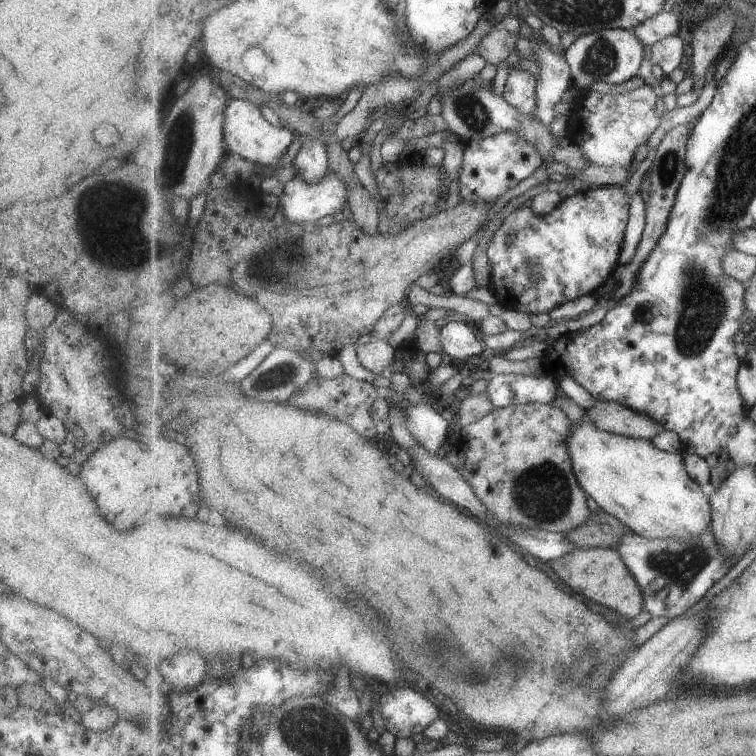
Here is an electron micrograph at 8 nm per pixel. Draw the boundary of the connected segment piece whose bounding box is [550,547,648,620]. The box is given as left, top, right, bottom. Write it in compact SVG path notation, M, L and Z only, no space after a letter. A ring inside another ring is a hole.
M616 547L576 548L550 564L578 593L611 607L625 618L633 620L648 609L647 598L641 584Z

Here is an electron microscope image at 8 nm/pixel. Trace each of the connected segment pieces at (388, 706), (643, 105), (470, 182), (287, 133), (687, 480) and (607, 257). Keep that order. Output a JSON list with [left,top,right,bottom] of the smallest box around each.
[[376,688,441,738],[569,85,662,169],[460,130,547,206],[225,99,298,167],[569,415,714,539],[487,185,632,314]]

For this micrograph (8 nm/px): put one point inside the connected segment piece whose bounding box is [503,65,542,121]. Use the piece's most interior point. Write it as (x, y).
(521, 86)

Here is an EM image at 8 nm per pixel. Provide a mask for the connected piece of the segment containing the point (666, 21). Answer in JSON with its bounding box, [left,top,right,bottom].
[632,11,680,49]

